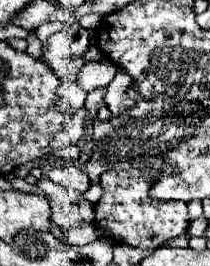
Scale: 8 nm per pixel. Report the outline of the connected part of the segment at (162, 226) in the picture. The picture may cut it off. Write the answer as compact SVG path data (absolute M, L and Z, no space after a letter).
M108 171L102 173L104 197L96 205L96 227L106 231L116 243L126 243L140 249L156 249L168 239L188 231L188 207L182 201L150 201L148 191L154 183L154 171Z

